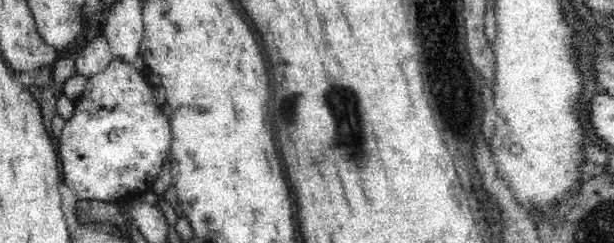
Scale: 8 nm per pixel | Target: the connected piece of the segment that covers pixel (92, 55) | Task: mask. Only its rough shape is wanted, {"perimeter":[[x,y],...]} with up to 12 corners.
{"perimeter":[[108,39],[88,41],[75,57],[74,73],[88,78],[112,57]]}

